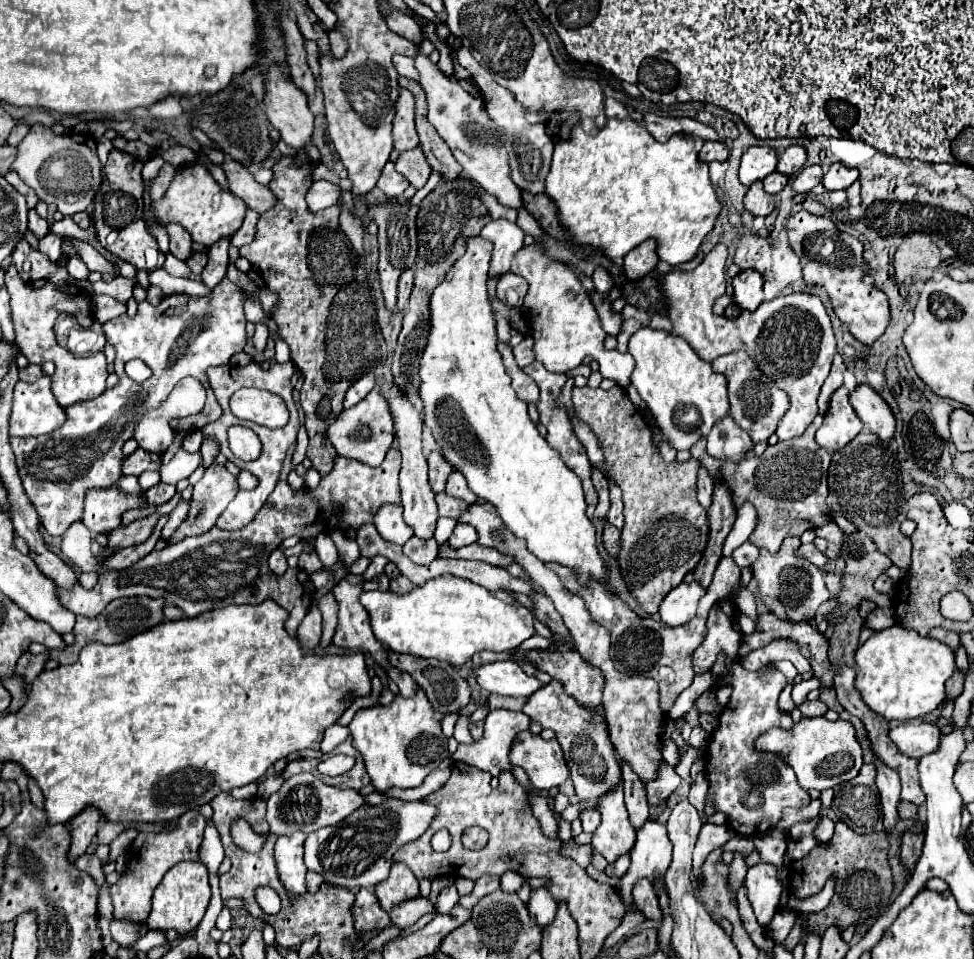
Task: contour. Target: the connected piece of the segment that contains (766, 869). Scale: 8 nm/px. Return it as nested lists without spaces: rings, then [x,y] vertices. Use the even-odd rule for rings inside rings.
[[[757,864],[757,866],[749,868],[749,872],[745,876],[745,888],[747,888],[747,900],[757,916],[757,922],[763,928],[767,928],[781,906],[781,884],[777,882],[777,868],[773,864]]]

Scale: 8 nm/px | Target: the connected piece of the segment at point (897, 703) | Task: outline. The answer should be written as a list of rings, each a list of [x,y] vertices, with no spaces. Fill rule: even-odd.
[[[899,624],[875,632],[855,652],[855,688],[861,700],[885,720],[913,720],[933,712],[945,698],[945,680],[955,672],[955,654],[949,646],[923,638]]]

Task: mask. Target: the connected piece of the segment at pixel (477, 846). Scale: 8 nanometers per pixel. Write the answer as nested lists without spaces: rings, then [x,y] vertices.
[[[478,826],[467,828],[462,835],[464,847],[470,850],[480,850],[487,842],[488,833]]]

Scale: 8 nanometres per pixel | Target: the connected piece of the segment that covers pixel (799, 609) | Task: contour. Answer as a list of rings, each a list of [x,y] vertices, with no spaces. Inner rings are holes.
[[[791,536],[791,538],[783,540],[779,552],[775,552],[775,554],[771,554],[769,550],[763,548],[759,558],[751,566],[753,578],[759,582],[759,592],[761,592],[763,604],[769,608],[769,612],[773,612],[775,616],[789,620],[789,622],[807,622],[807,618],[815,618],[819,606],[831,598],[829,590],[825,588],[821,570],[817,566],[813,566],[811,562],[805,562],[805,560],[793,556],[793,550],[797,550],[799,544],[801,544],[799,538]]]

